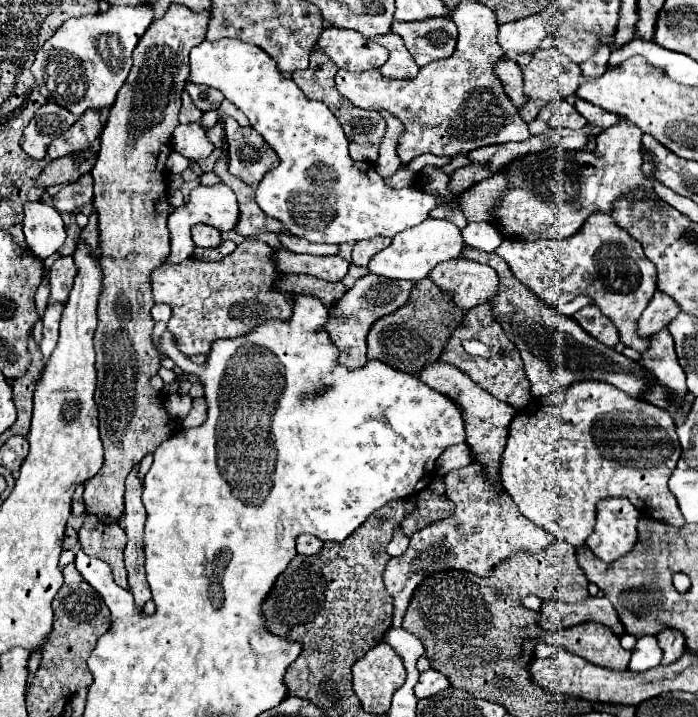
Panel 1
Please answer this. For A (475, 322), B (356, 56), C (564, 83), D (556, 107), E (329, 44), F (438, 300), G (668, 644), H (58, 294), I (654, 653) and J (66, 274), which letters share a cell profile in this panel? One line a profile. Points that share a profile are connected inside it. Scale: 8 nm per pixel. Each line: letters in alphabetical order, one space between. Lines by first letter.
A
B E
C
D
F
G
H J
I

